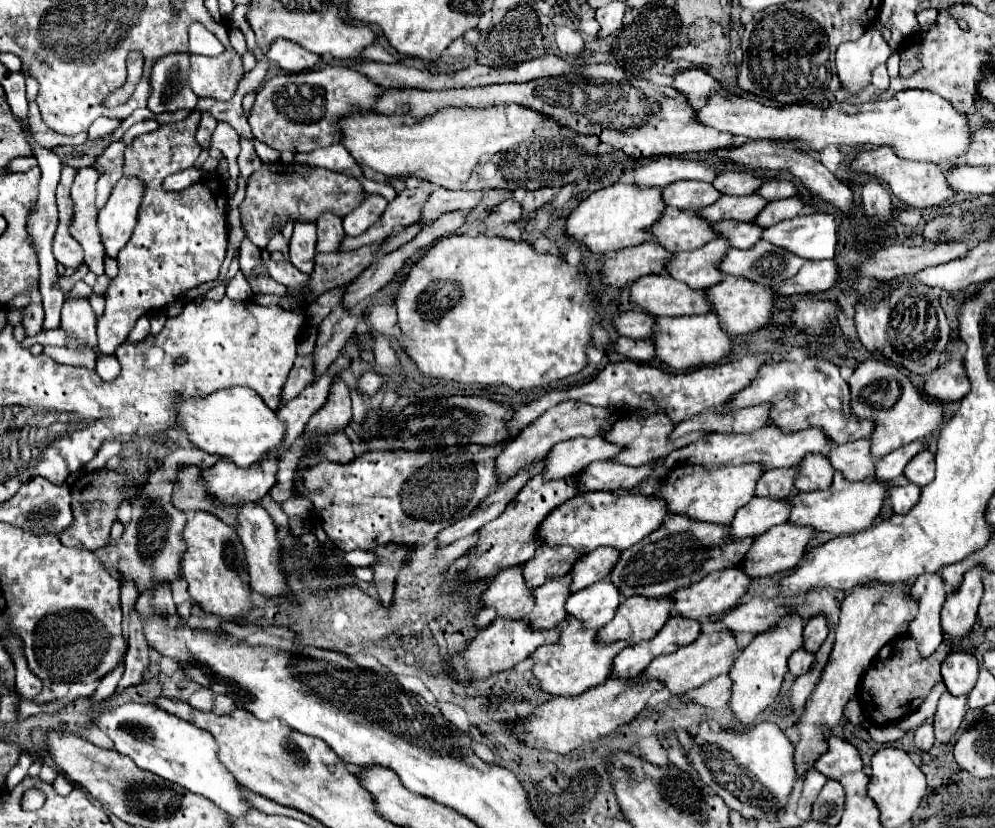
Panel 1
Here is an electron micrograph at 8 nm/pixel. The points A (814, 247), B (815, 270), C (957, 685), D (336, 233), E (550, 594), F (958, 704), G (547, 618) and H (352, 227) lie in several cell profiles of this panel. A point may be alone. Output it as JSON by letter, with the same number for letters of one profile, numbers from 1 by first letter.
{"A":1,"B":2,"C":3,"D":4,"E":5,"F":6,"G":5,"H":7}

